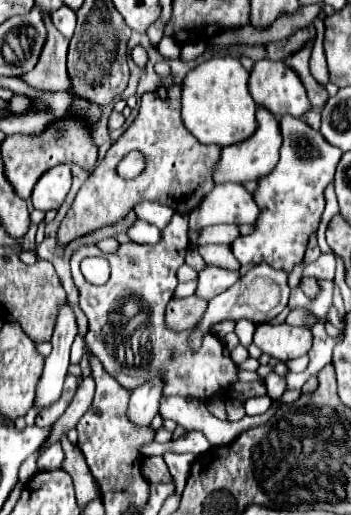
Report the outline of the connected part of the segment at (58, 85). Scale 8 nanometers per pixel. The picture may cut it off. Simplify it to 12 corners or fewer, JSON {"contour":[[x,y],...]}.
{"contour":[[51,19],[47,43],[33,71],[21,79],[33,89],[69,89],[67,47]]}

